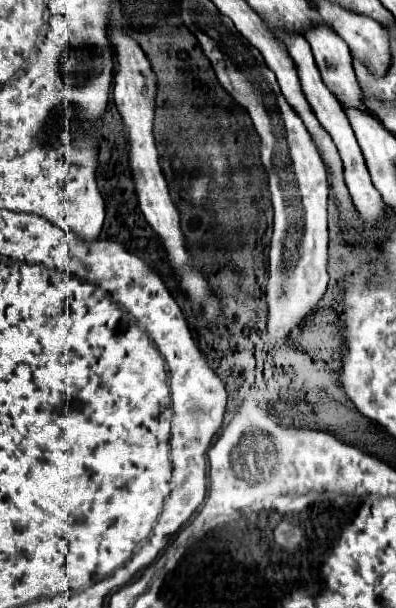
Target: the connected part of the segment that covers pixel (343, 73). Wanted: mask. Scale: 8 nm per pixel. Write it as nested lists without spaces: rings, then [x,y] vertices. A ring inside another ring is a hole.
[[[325,24],[307,32],[307,42],[311,44],[315,64],[321,72],[323,84],[335,92],[341,106],[351,106],[355,110],[367,112],[361,88],[353,72],[353,58],[347,44]]]

